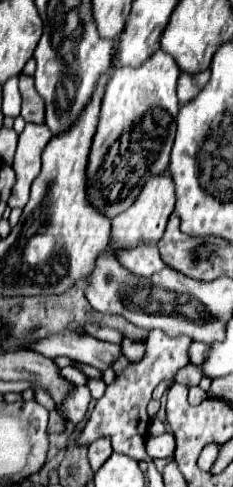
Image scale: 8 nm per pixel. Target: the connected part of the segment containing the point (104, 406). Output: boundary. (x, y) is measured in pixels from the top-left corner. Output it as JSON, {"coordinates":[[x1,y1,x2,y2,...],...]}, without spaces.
{"coordinates":[[150,330,146,354,140,362,132,362,128,368,124,368,120,374,116,374,114,382,106,386,104,396,96,402,84,430,76,438,78,446,90,446,98,438,110,438,112,450,118,454,126,454,138,462,148,460,144,438,148,434,148,422,150,416,146,414,146,404,152,398,152,390,166,378,174,378,174,372,188,364,188,348,190,348,188,336,176,336,170,338,162,330]]}

